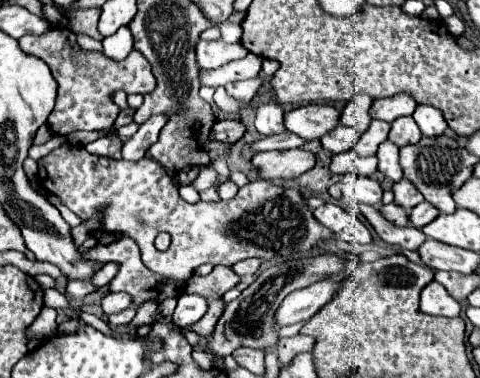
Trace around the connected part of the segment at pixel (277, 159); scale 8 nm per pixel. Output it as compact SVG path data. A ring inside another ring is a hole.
M301 148L283 152L271 150L255 154L251 164L257 170L257 176L263 180L275 180L275 178L285 180L285 178L297 178L303 172L311 170L311 166L315 164L315 156Z

